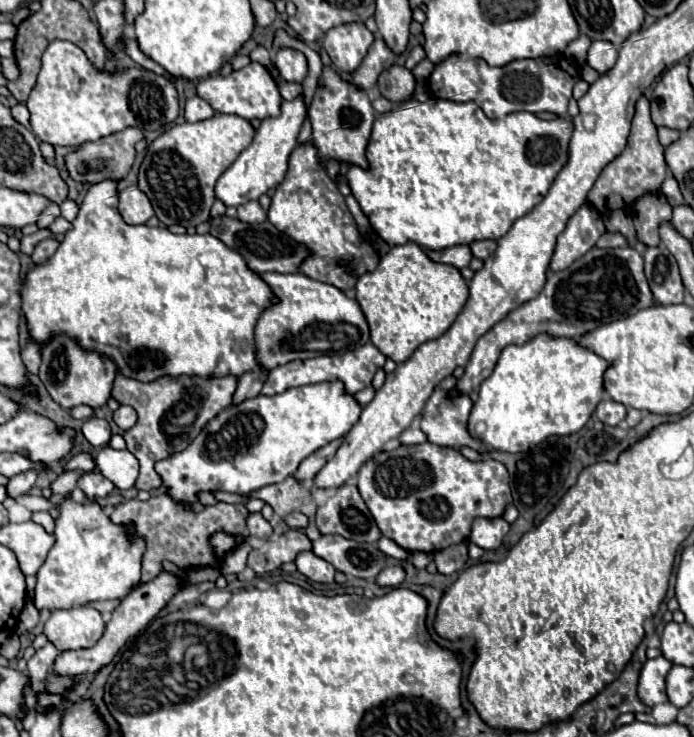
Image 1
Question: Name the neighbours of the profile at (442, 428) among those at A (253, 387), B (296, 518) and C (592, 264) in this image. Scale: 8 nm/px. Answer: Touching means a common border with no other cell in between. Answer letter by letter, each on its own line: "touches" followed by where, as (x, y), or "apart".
A: apart
B: apart
C: touches (455, 395)

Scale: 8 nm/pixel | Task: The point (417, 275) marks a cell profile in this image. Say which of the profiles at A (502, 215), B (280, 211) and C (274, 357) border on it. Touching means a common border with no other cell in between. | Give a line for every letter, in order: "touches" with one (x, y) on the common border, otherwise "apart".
A: touches (411, 242)
B: touches (368, 271)
C: touches (364, 317)

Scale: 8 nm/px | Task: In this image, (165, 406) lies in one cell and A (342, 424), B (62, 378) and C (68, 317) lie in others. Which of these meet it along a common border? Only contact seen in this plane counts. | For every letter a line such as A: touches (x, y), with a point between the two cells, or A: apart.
A: touches (186, 446)
B: touches (113, 385)
C: touches (175, 379)

